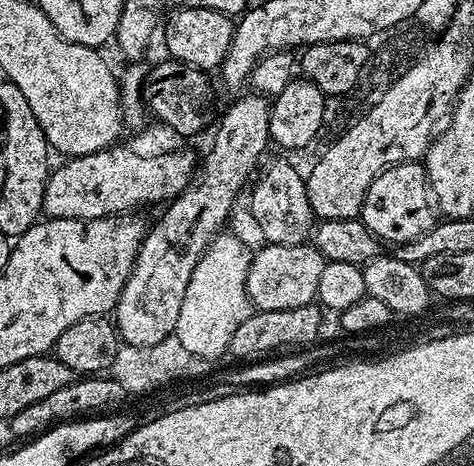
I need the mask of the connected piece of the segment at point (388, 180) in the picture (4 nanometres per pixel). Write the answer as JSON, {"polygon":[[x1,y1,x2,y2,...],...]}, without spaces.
{"polygon":[[401,162,399,166,387,167,373,180,370,188,367,189,359,217,363,225,379,241,399,246,421,238,435,227,436,212,431,204,427,174,423,163]]}

